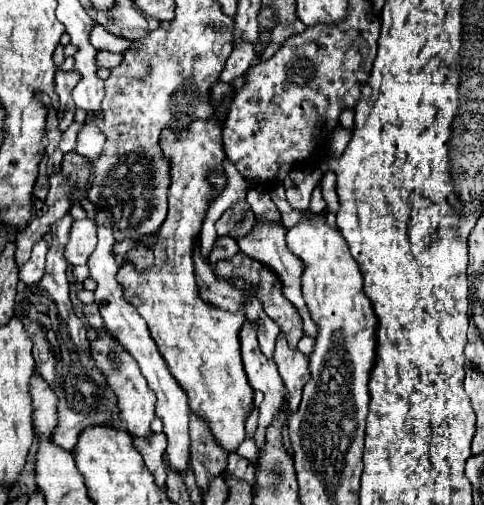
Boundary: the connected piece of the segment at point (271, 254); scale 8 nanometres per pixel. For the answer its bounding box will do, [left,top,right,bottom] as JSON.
[238,219,318,339]

